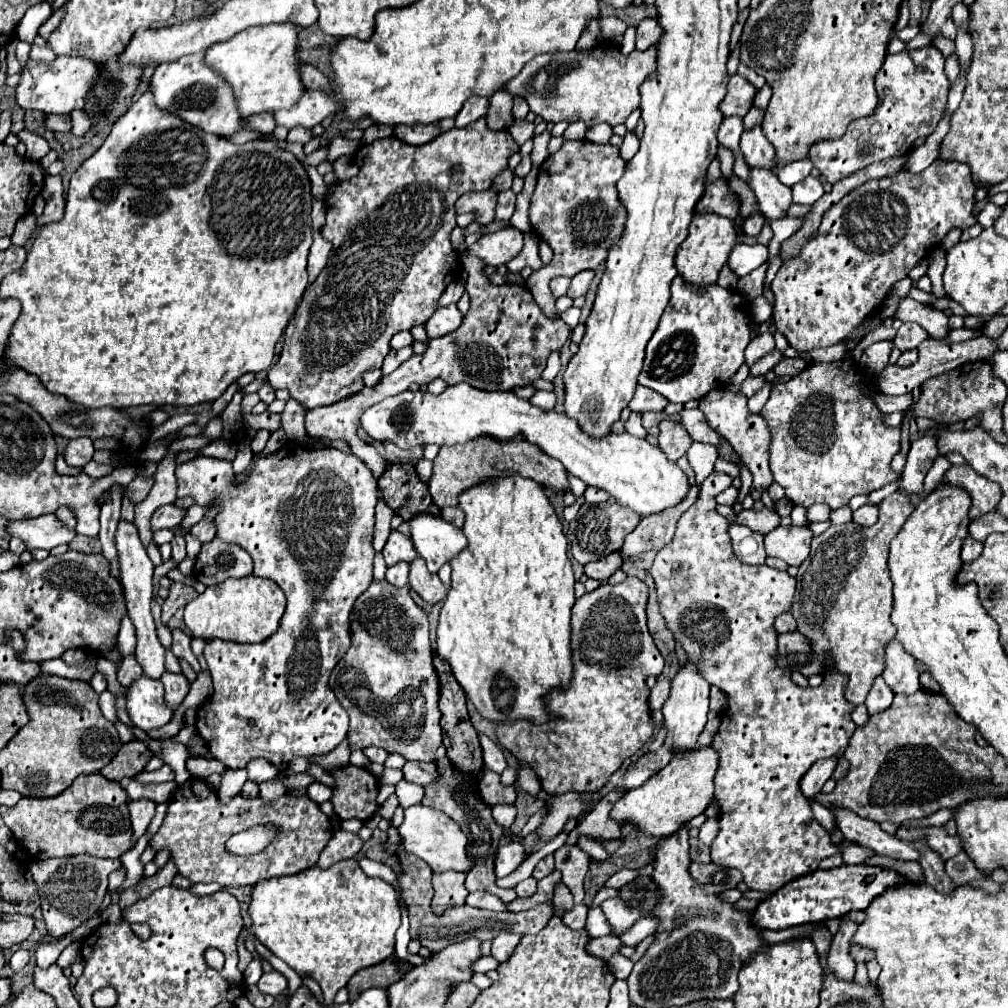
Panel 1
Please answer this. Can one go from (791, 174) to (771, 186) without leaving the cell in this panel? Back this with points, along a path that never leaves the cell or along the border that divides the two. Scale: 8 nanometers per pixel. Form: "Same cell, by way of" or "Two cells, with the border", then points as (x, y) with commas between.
Two cells, with the border (775, 171), (777, 177), (781, 180), (781, 183), (784, 183), (785, 185), (788, 185), (791, 188)

